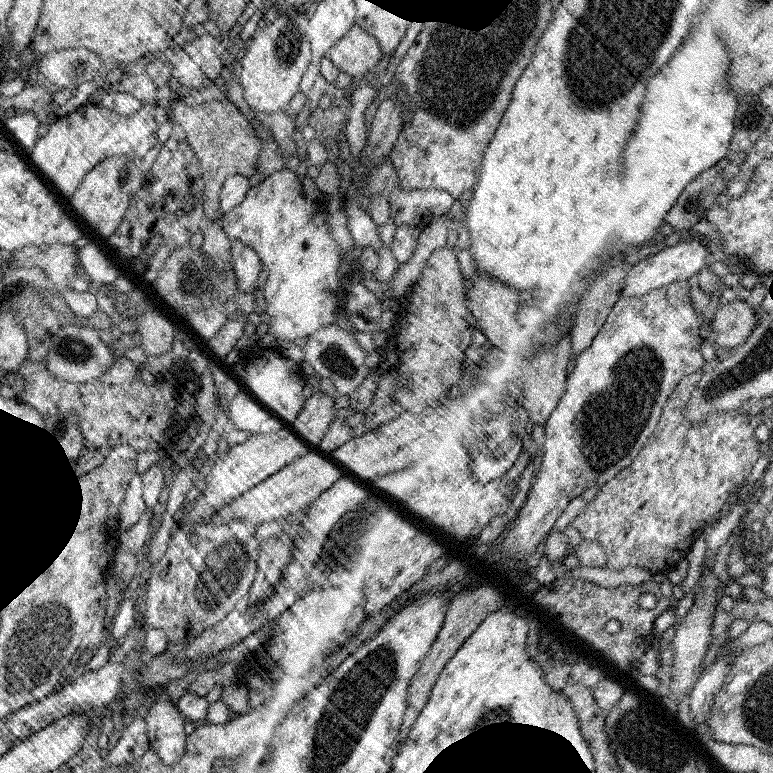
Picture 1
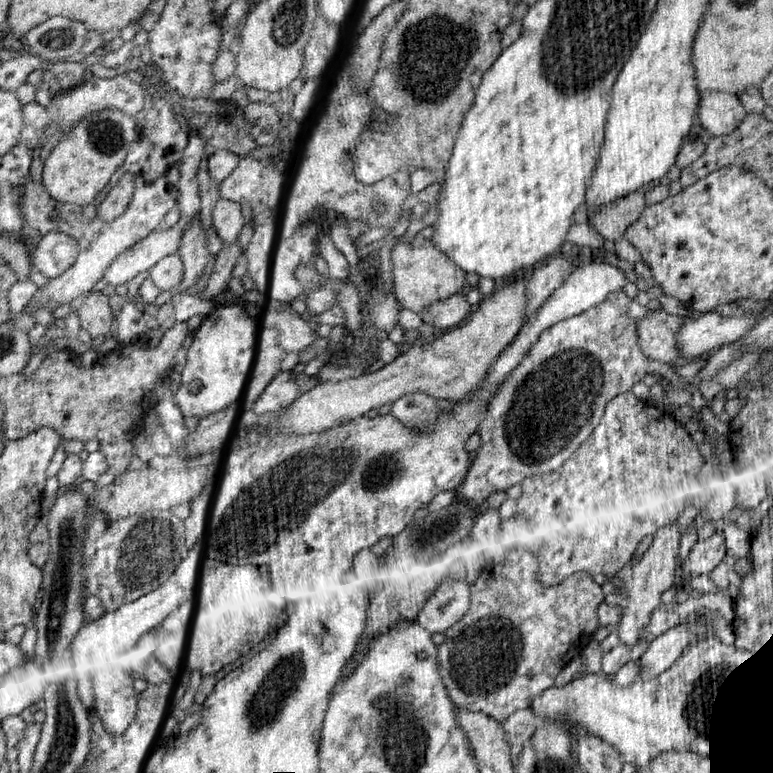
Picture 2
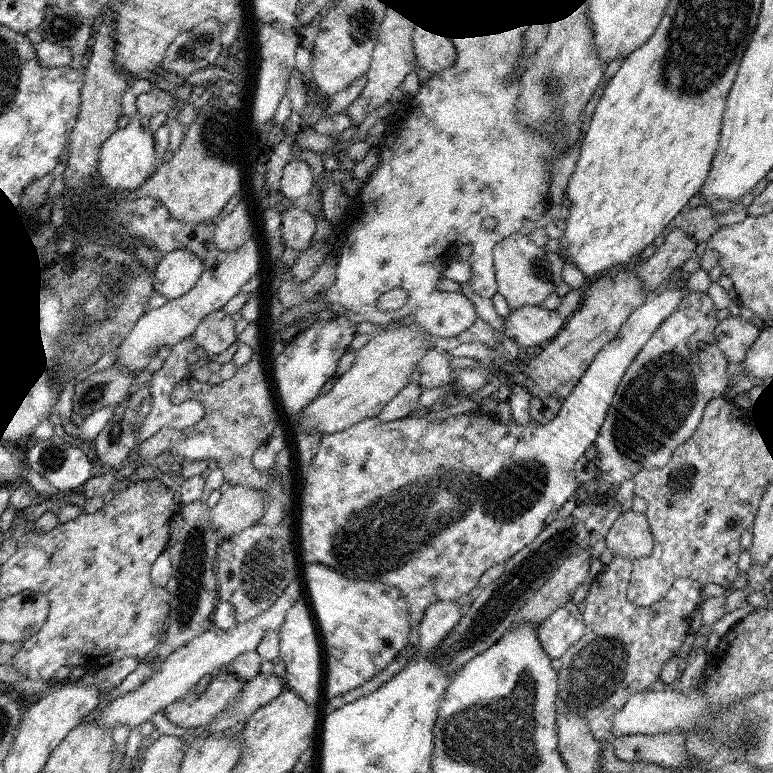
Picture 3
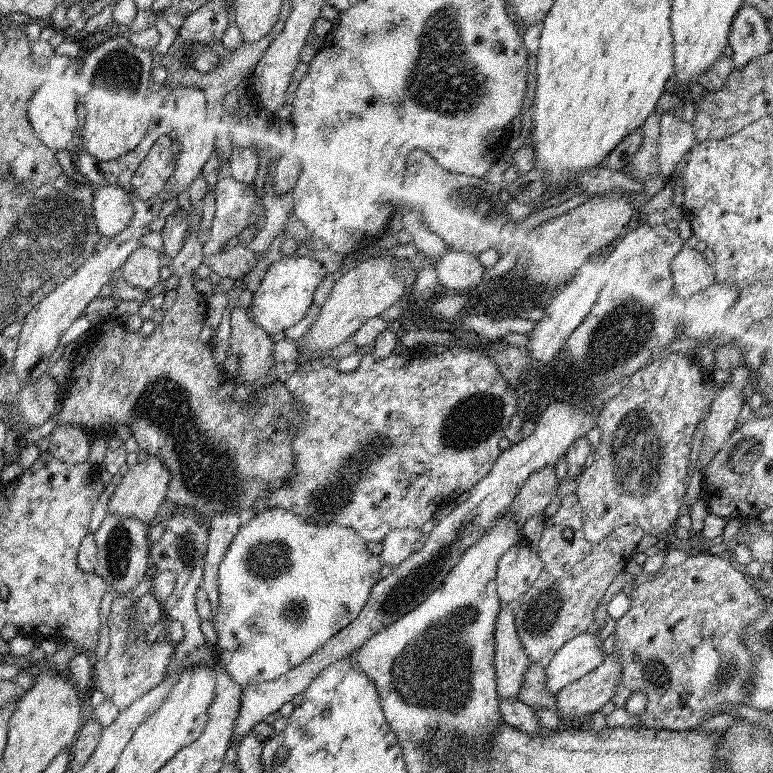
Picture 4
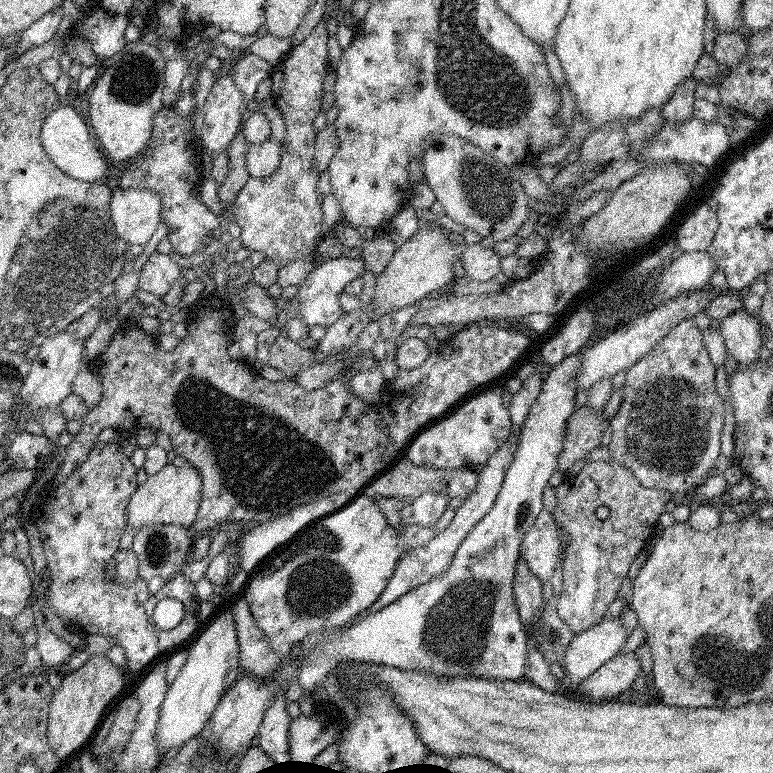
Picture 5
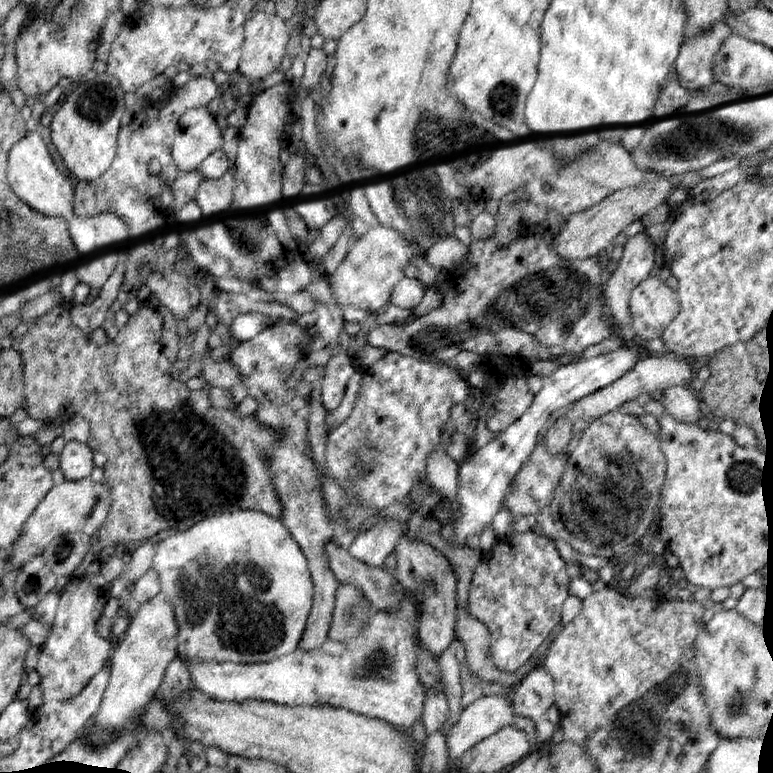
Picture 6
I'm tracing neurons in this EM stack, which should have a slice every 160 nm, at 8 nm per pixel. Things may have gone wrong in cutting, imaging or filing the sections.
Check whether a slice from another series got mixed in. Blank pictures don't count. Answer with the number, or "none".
none

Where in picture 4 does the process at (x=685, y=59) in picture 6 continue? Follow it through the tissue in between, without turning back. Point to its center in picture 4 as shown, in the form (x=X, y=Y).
(x=749, y=38)

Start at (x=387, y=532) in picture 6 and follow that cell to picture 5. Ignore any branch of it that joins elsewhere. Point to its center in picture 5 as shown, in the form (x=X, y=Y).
(x=428, y=509)

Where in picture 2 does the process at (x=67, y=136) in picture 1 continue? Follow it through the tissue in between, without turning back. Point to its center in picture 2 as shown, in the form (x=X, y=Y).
(x=119, y=93)

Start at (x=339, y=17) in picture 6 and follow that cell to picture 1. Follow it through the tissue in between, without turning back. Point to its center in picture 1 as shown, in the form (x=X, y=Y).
(x=357, y=52)

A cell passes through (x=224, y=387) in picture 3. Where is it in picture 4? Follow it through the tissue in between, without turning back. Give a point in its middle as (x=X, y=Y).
(x=219, y=456)

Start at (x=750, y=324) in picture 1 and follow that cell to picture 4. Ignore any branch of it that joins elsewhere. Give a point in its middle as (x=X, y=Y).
(x=692, y=274)

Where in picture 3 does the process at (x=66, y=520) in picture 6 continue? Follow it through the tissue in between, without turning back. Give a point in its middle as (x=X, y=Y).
(x=239, y=509)

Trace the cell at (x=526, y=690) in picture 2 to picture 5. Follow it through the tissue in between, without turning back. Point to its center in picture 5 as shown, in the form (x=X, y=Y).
(x=595, y=562)

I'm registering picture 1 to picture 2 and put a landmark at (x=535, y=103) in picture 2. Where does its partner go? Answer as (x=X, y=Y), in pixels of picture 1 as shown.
(x=575, y=98)

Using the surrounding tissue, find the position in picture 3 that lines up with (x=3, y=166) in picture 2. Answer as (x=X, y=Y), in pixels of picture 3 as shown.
(x=118, y=194)

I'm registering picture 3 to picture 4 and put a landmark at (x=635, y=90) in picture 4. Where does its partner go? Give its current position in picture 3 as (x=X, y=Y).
(x=691, y=165)

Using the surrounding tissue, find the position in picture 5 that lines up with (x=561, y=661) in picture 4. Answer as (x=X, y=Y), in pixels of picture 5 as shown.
(x=601, y=634)

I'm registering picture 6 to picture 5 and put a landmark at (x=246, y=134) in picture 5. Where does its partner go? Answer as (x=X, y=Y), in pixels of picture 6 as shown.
(x=206, y=173)

